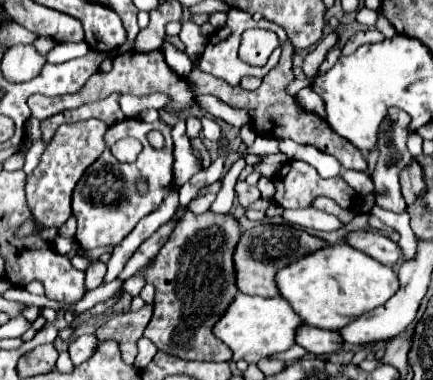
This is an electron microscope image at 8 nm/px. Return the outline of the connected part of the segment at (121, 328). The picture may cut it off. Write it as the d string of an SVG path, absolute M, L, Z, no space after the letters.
M148 304L138 312L126 312L126 314L112 316L106 324L102 324L96 330L96 336L100 342L104 342L104 340L118 342L120 352L122 352L122 360L126 364L134 364L136 342L142 336L144 328L148 326L150 318L152 318L152 306Z

